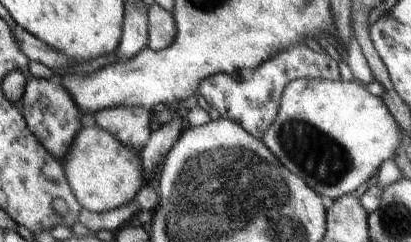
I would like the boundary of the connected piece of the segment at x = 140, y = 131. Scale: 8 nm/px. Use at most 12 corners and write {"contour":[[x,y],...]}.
{"contour":[[138,106],[95,113],[96,126],[141,151],[151,113]]}

